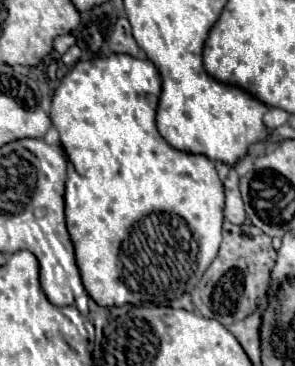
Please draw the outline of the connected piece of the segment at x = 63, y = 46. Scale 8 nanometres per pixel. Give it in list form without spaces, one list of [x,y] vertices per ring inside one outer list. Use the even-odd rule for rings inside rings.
[[[65,34],[65,36],[57,36],[55,40],[53,40],[53,48],[59,52],[59,54],[65,54],[67,52],[67,48],[69,46],[73,46],[77,40],[71,36],[71,34]]]

